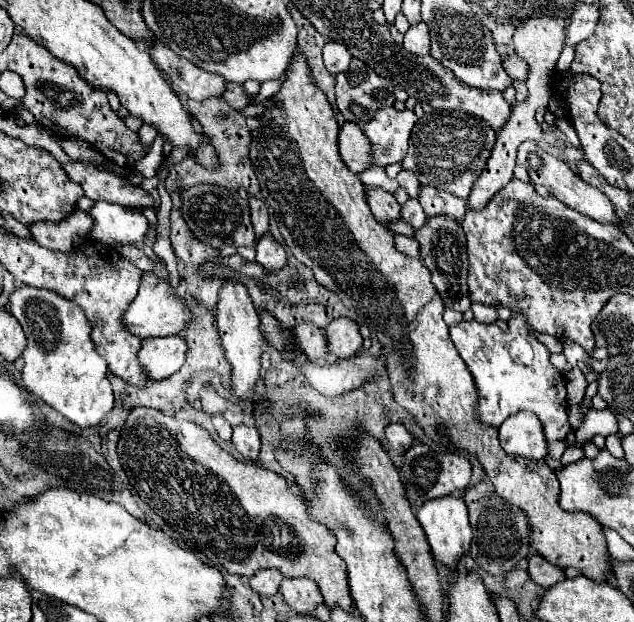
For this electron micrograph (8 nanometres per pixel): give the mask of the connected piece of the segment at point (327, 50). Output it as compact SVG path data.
M327 42L325 48L323 48L323 60L325 60L325 66L327 70L337 76L339 72L347 70L349 62L351 62L351 54L347 52L347 48L339 42Z

